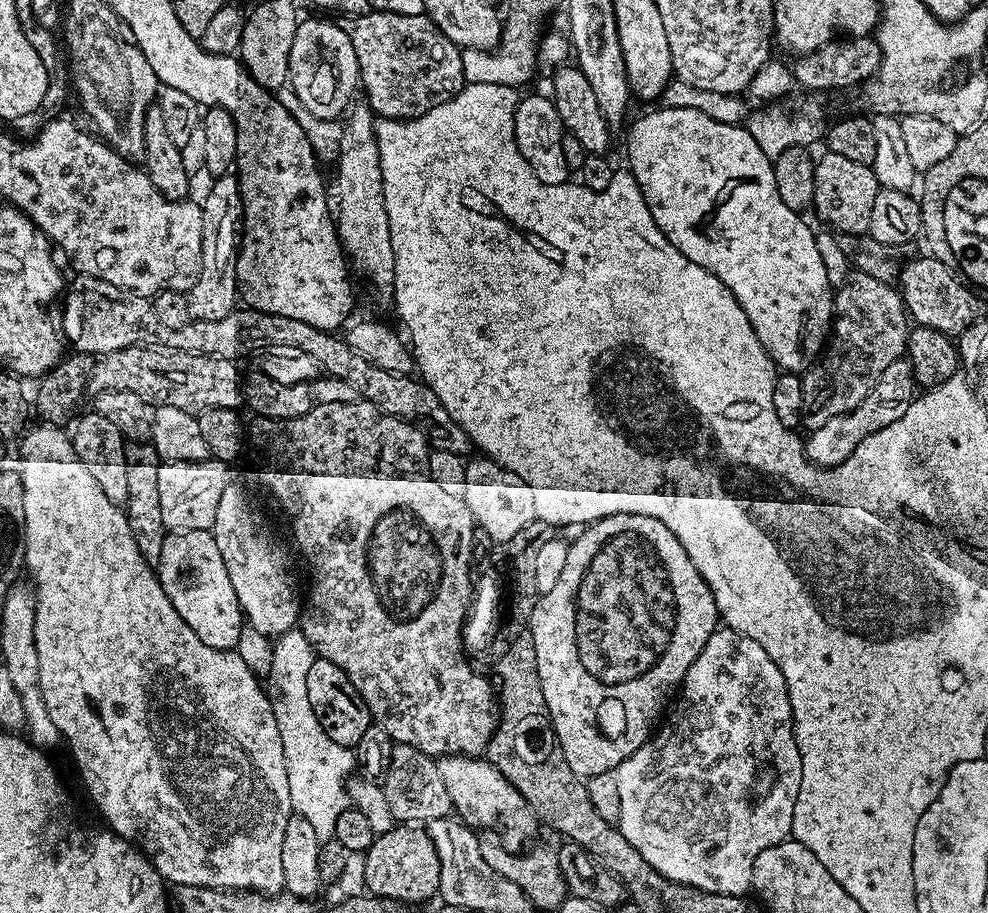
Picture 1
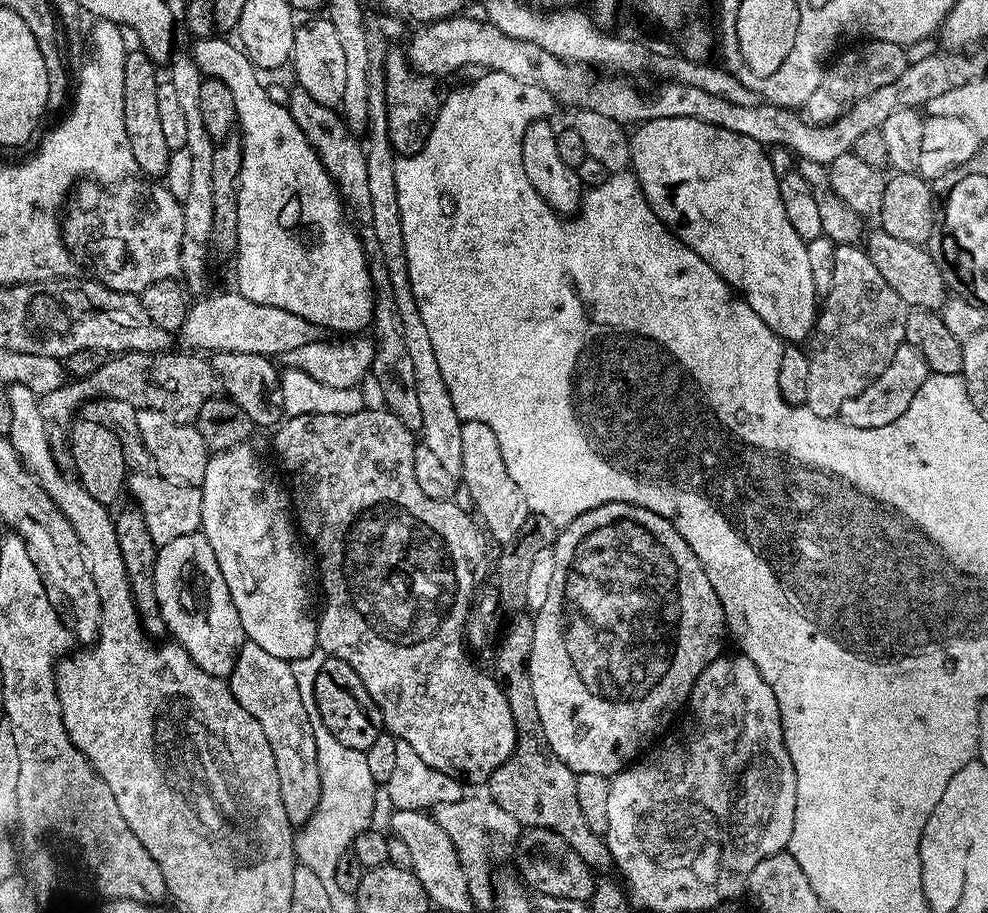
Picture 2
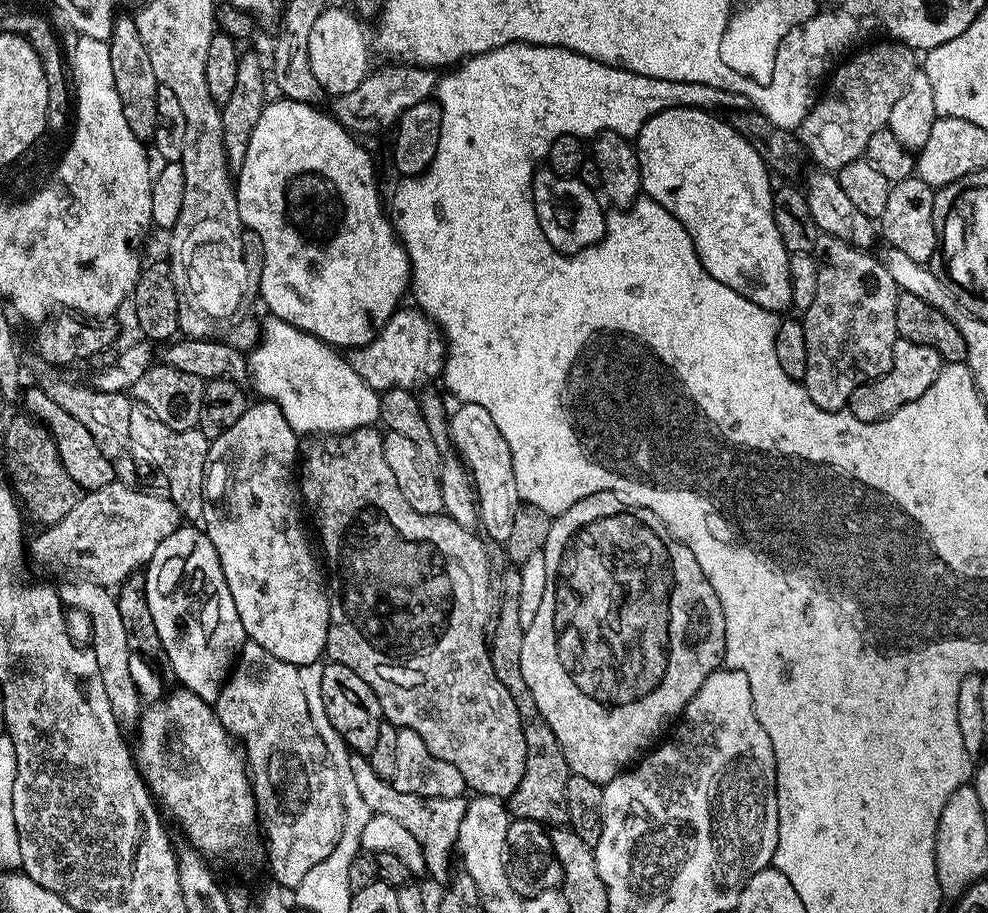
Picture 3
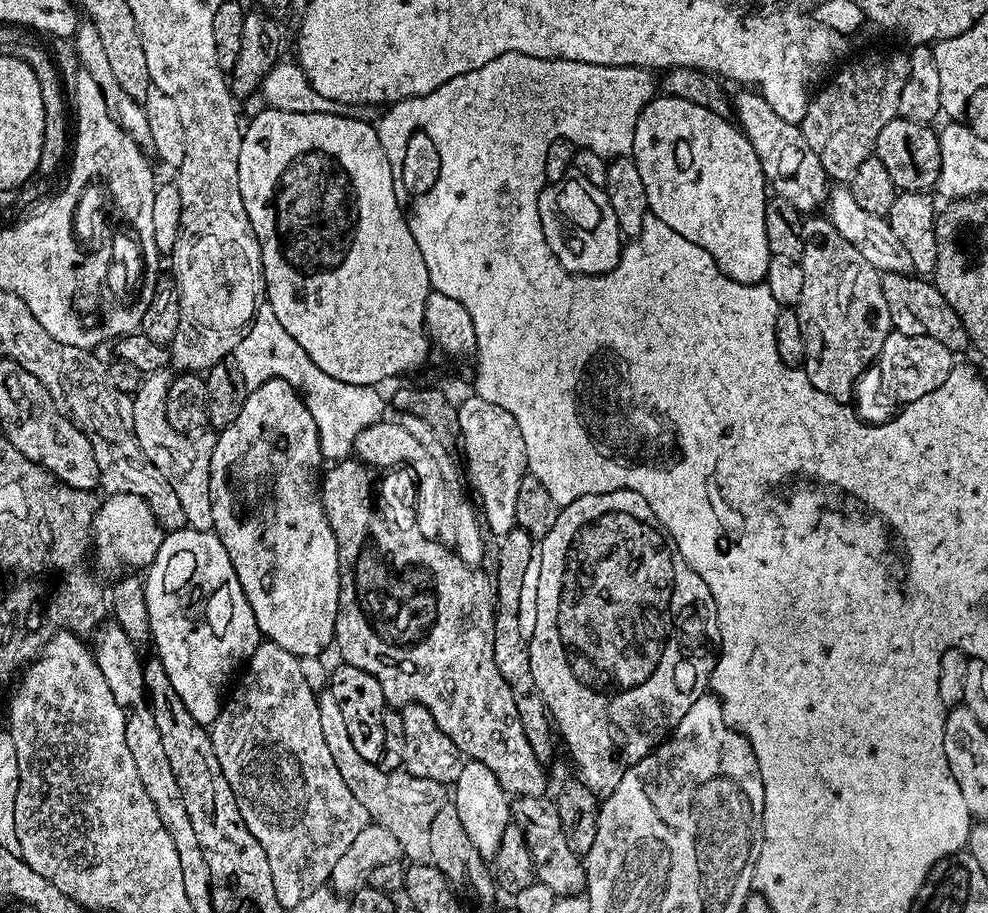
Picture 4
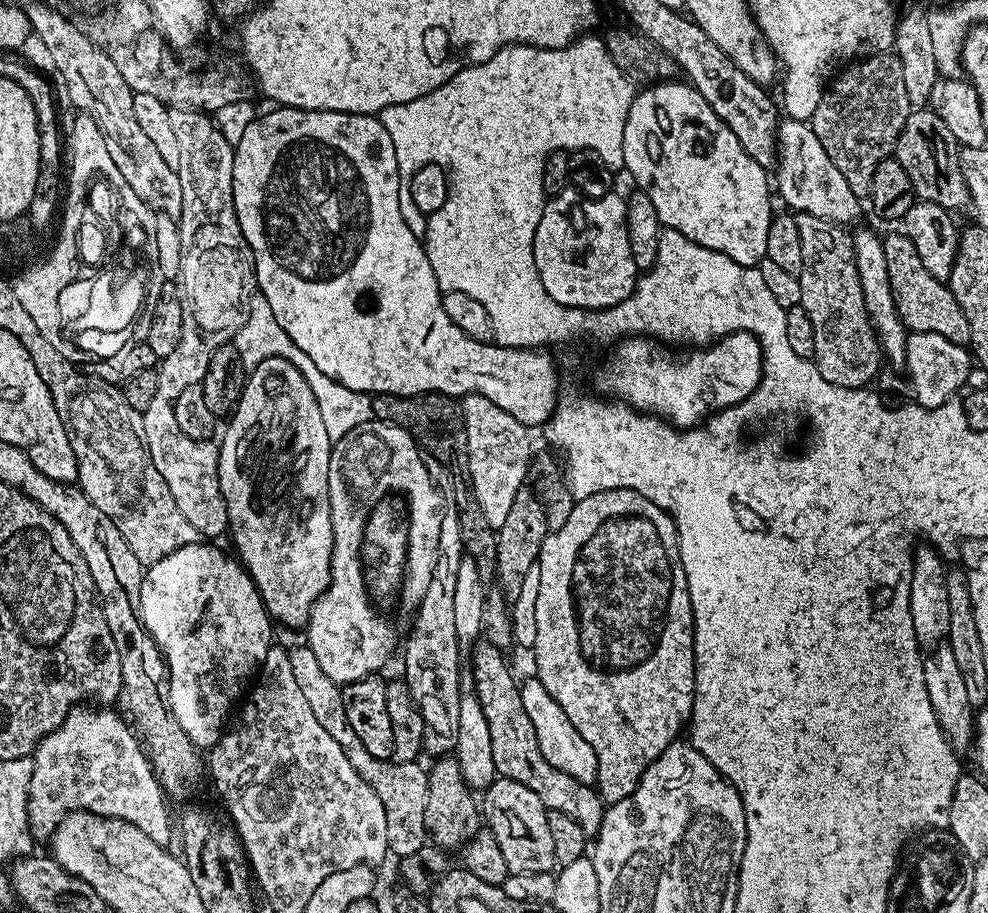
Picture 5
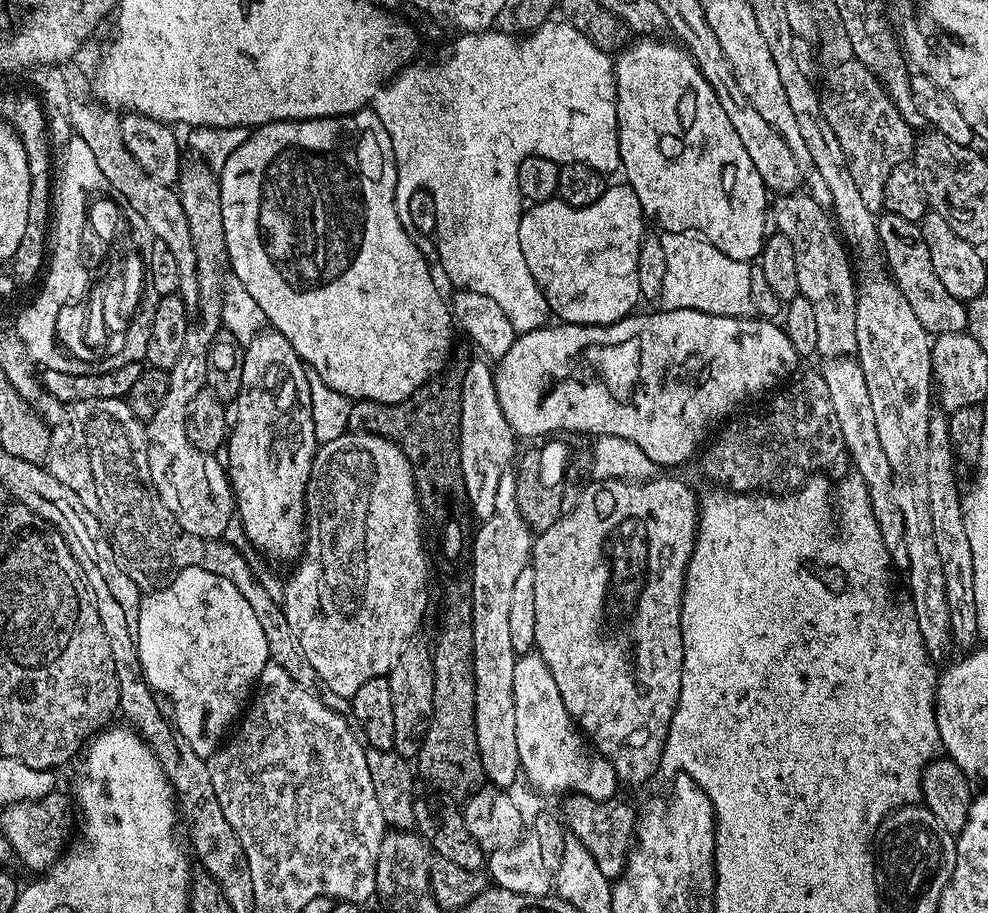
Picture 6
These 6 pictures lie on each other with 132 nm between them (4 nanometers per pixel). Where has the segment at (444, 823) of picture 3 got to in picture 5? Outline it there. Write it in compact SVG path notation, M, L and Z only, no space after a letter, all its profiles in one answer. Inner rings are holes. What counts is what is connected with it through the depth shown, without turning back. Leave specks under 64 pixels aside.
M312 710L326 732L330 734L341 751L341 755L350 761L350 766L370 785L386 810L386 840L389 853L396 858L406 857L420 850L428 838L425 830L426 802L429 801L429 782L427 769L417 761L394 763L392 760L375 758L366 750L358 734L351 729L346 712L338 710Z

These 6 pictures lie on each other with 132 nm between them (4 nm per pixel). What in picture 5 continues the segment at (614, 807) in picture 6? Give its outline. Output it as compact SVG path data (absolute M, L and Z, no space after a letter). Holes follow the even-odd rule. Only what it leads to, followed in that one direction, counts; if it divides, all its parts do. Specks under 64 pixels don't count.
M480 642L471 649L470 655L472 655L472 676L476 679L474 694L480 699L480 705L486 714L486 722L490 726L497 773L514 782L522 782L522 786L530 786L530 790L534 790L534 794L542 798L545 808L553 812L570 814L570 818L574 818L574 822L582 826L585 836L594 838L600 833L606 807L599 792L591 783L550 766L550 762L542 758L542 750L538 746L538 734L534 734L530 714L526 714L522 706L520 684L512 677L501 649L487 642Z

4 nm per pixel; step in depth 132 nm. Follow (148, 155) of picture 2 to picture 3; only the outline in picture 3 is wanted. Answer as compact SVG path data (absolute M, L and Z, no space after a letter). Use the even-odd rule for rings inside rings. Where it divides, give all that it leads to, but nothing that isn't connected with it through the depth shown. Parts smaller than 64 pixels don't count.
M117 15L112 27L112 37L107 40L110 46L110 67L114 69L114 86L122 102L122 114L126 114L126 123L134 130L134 138L142 142L151 141L156 132L156 90L158 81L154 66L146 55L146 45L138 38L138 26L131 15Z

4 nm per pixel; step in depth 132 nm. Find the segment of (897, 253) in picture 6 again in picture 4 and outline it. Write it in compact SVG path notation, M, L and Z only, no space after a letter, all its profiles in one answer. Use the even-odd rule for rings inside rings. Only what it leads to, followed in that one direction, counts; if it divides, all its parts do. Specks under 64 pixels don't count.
M885 272L881 275L882 295L886 297L886 306L890 306L890 318L895 331L911 336L925 336L934 338L934 342L942 342L954 354L960 354L965 347L969 347L968 331L962 326L962 318L942 298L942 294L936 288L931 279L919 274L894 274Z

